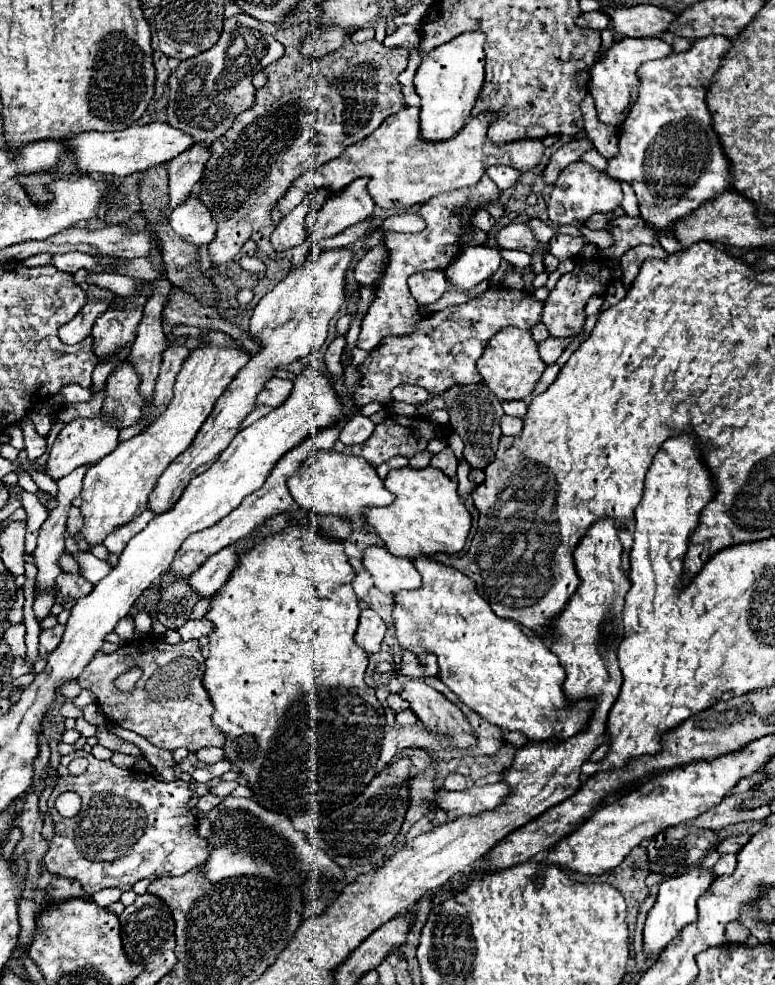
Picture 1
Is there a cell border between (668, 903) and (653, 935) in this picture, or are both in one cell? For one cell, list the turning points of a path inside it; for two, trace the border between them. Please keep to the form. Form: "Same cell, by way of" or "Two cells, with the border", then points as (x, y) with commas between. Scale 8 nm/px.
Same cell, by way of (656, 919)

